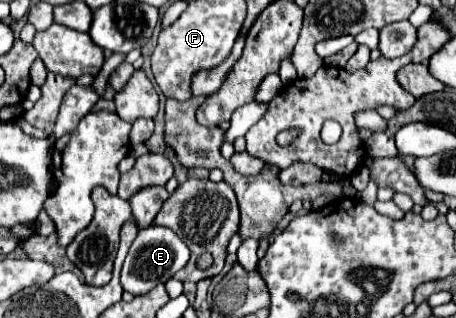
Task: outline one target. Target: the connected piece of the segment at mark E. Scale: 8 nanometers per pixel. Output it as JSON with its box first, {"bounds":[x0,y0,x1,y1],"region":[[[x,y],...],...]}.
{"bounds":[121,225,191,295],"region":[[[149,225],[145,229],[139,229],[133,245],[129,247],[123,269],[121,269],[123,291],[129,291],[133,295],[141,295],[141,293],[151,291],[159,283],[167,283],[179,269],[183,269],[187,265],[189,255],[191,255],[191,251],[185,245],[185,241],[179,235],[175,235],[171,229],[157,227],[157,225]]]}

